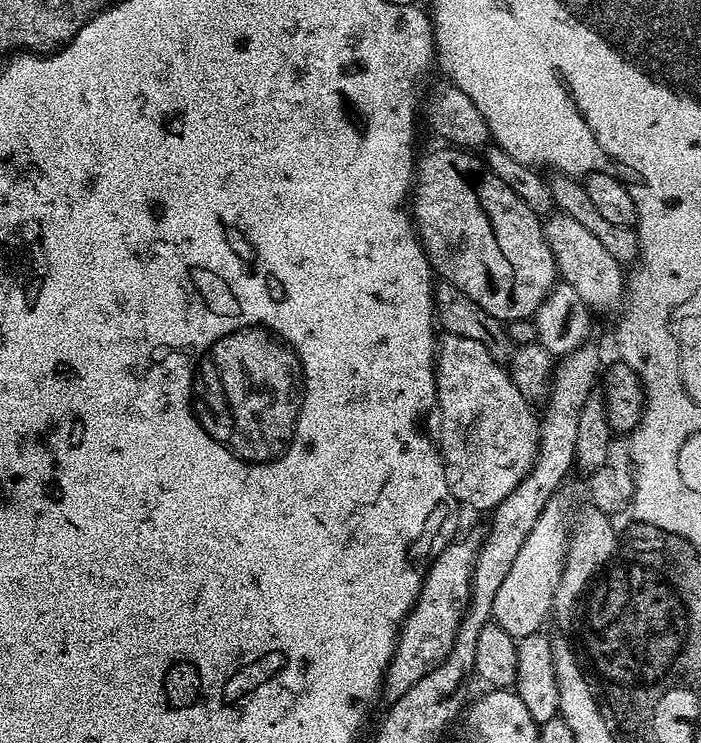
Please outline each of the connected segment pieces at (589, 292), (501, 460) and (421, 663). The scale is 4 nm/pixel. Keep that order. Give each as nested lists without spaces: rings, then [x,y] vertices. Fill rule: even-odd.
[[[557,211],[543,221],[544,237],[550,246],[550,254],[554,254],[556,271],[559,279],[565,284],[574,286],[575,292],[588,304],[595,313],[615,313],[621,307],[626,296],[626,272],[614,258],[614,254],[606,251],[606,246],[586,230],[579,222],[574,222],[565,212]]]
[[[441,335],[436,346],[434,367],[436,370],[436,402],[434,408],[437,413],[440,411],[440,440],[438,436],[438,447],[440,455],[444,457],[444,473],[448,479],[448,485],[457,503],[490,512],[502,502],[503,498],[506,498],[507,494],[510,494],[510,490],[514,490],[514,486],[518,486],[518,482],[522,482],[522,478],[526,478],[526,474],[534,466],[536,452],[540,449],[540,421],[537,413],[532,413],[533,405],[522,394],[522,390],[518,390],[518,386],[514,386],[512,377],[508,375],[507,367],[501,361],[495,359],[490,354],[490,350],[486,350],[486,346],[482,346],[482,342],[474,342],[474,338]]]
[[[472,532],[468,537],[448,542],[437,551],[424,573],[424,584],[411,612],[400,626],[400,635],[396,638],[396,649],[388,663],[388,675],[384,677],[383,691],[389,701],[396,700],[418,678],[426,678],[442,661],[454,646],[458,634],[460,619],[468,608],[468,595],[472,589],[472,567],[476,553],[480,551],[481,533]]]

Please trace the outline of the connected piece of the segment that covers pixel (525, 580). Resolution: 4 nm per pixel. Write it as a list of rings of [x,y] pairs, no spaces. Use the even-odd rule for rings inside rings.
[[[557,494],[546,502],[542,514],[538,514],[538,522],[534,522],[534,530],[530,530],[526,542],[522,542],[522,550],[518,550],[518,558],[514,558],[510,574],[506,574],[502,586],[498,586],[492,620],[513,638],[541,631],[545,627],[544,619],[547,616],[549,619],[553,611],[554,592],[558,590],[558,582],[564,573],[564,559],[568,557],[570,539],[568,504],[562,497]]]

